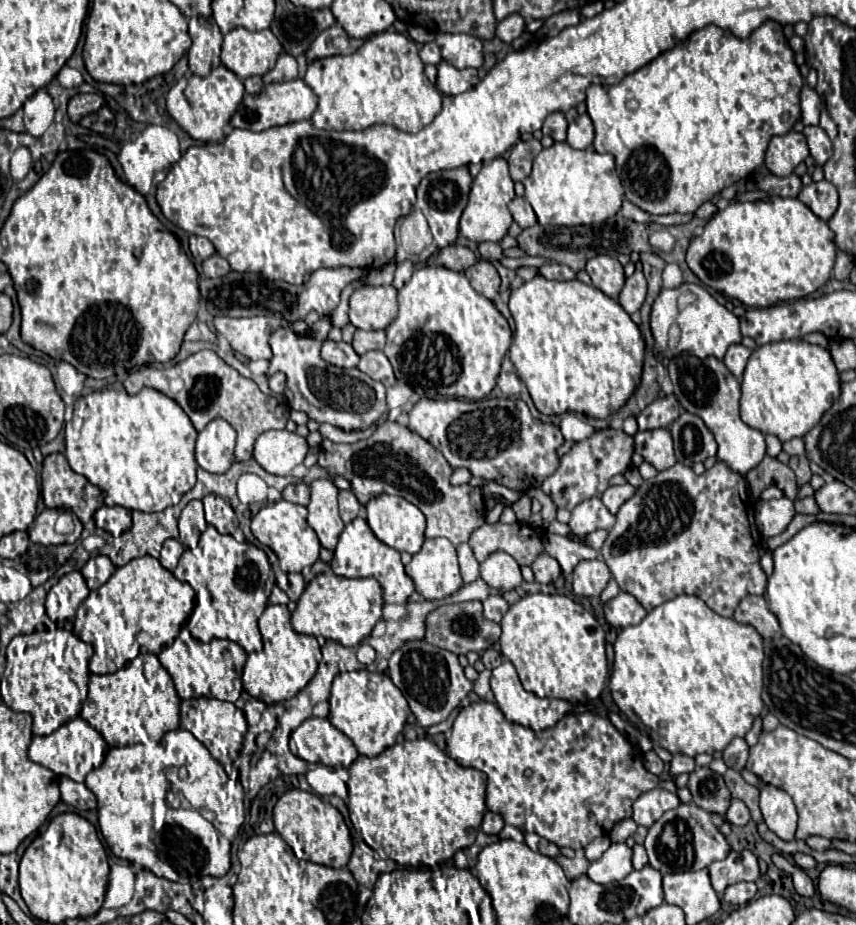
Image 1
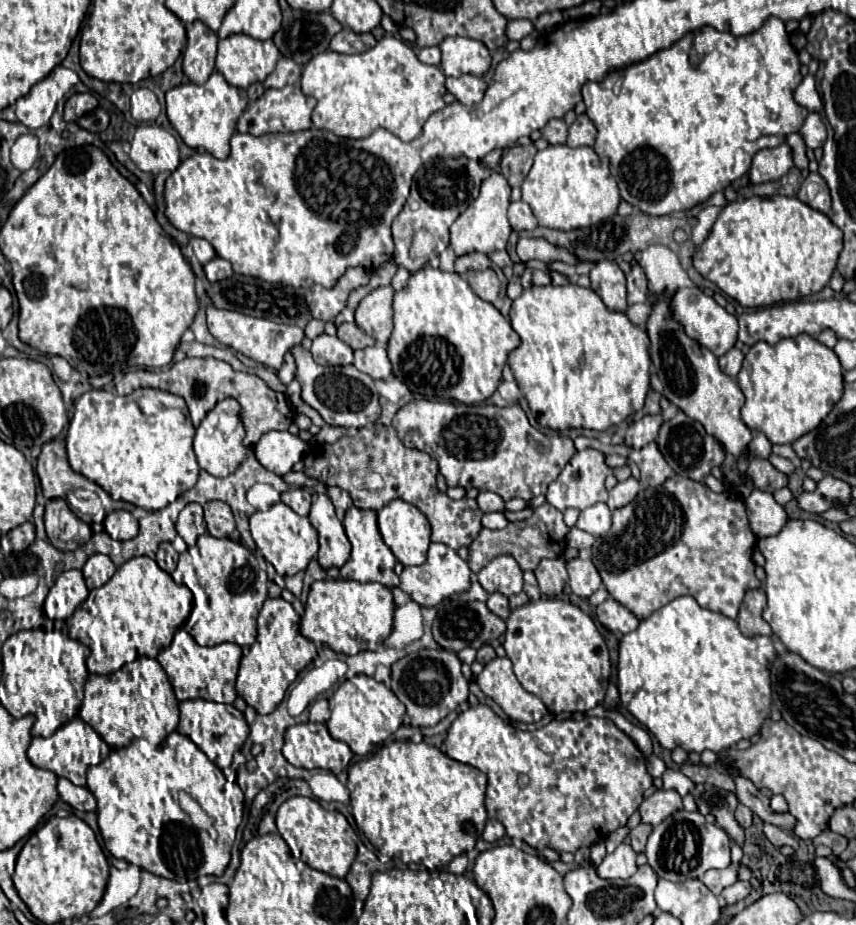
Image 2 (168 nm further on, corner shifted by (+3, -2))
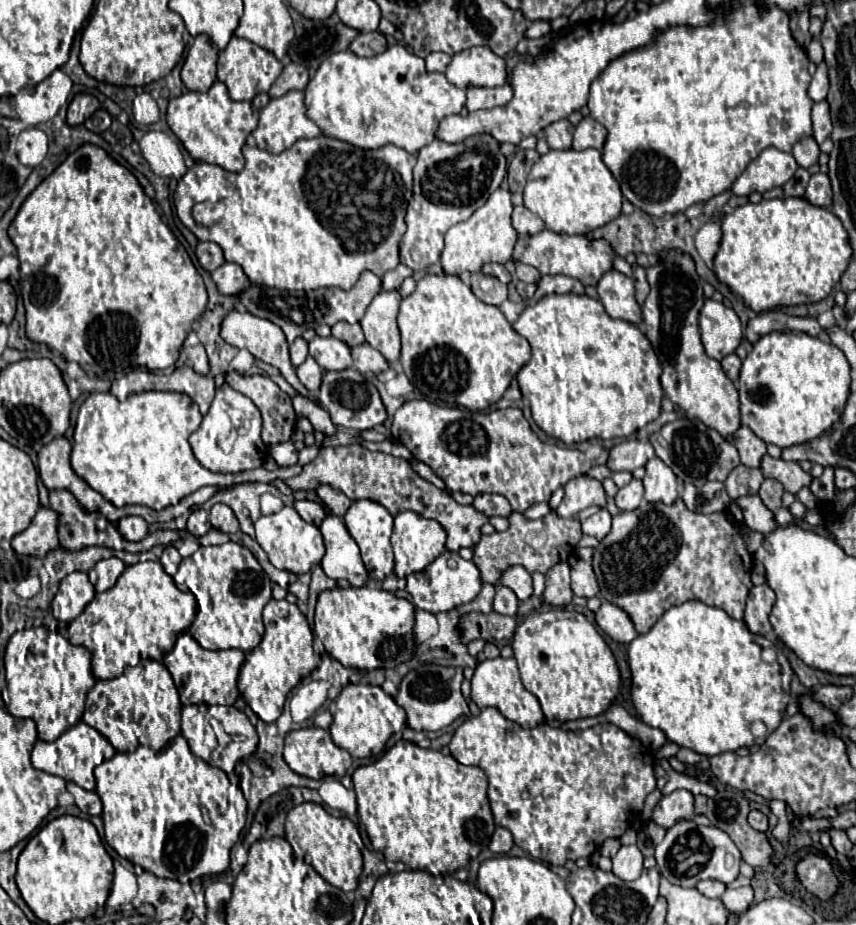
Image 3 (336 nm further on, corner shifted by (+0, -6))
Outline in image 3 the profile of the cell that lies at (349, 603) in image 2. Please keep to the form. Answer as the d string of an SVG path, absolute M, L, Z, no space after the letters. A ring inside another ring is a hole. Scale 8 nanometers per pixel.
M348 587L348 589L332 589L324 591L316 603L314 617L314 635L324 643L326 651L340 661L344 667L352 669L394 669L402 663L414 659L414 605L406 599L398 599L394 593L382 591L380 587Z

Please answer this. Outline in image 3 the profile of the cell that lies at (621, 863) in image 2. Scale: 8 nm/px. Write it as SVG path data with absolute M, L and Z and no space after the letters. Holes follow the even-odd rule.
M624 845L612 857L612 863L614 863L614 867L612 867L614 875L618 875L624 881L634 881L642 873L644 857L642 857L642 853L640 853L640 849L636 845Z

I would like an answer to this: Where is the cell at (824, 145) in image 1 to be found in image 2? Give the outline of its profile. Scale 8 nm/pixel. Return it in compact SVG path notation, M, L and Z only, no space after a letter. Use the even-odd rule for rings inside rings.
M809 113L803 127L799 129L799 135L803 137L803 141L809 149L823 147L825 139L827 139L827 131L825 131L825 125L823 125L821 117L817 113Z

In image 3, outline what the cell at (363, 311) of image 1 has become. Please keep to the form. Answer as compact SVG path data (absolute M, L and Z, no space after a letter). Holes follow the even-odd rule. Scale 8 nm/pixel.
M380 291L360 321L366 341L378 349L390 365L400 359L400 331L396 325L400 301L402 297L398 291Z

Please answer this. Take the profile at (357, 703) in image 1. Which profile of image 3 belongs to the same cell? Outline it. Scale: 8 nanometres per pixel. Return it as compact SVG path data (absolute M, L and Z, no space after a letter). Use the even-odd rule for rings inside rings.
M358 683L346 685L338 699L334 701L334 721L330 725L332 741L346 749L352 757L372 757L380 755L386 741L406 725L406 711L382 691L382 687Z

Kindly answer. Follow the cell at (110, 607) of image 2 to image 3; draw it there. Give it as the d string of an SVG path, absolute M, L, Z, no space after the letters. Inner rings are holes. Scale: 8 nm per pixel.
M142 561L124 569L116 585L104 593L96 593L94 601L68 625L68 639L72 645L82 645L92 653L91 666L96 679L114 679L123 672L126 665L134 667L142 659L162 661L172 651L174 641L184 633L196 617L196 599L176 587L174 579L156 561Z

